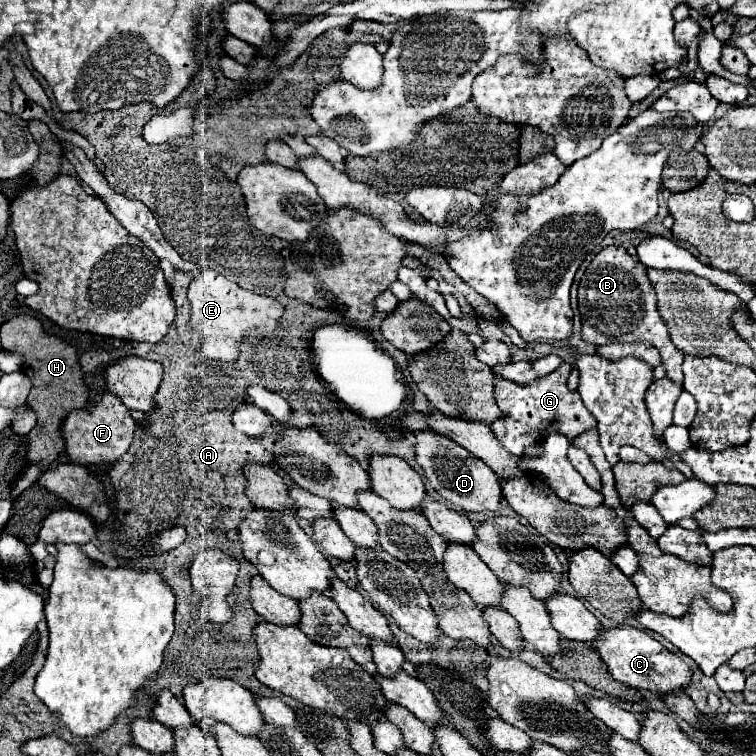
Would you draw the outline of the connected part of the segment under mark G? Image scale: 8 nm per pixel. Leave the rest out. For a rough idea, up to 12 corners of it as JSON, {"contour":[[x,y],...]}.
{"contour":[[571,365],[529,385],[495,377],[503,421],[491,429],[511,455],[551,433],[569,441],[597,427]]}

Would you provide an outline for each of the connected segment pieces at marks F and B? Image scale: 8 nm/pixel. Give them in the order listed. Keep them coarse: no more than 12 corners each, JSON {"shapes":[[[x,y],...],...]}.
{"shapes":[[[105,393],[69,413],[61,435],[71,461],[113,463],[137,423]],[[605,247],[579,283],[587,343],[649,341],[683,381],[647,267]]]}

